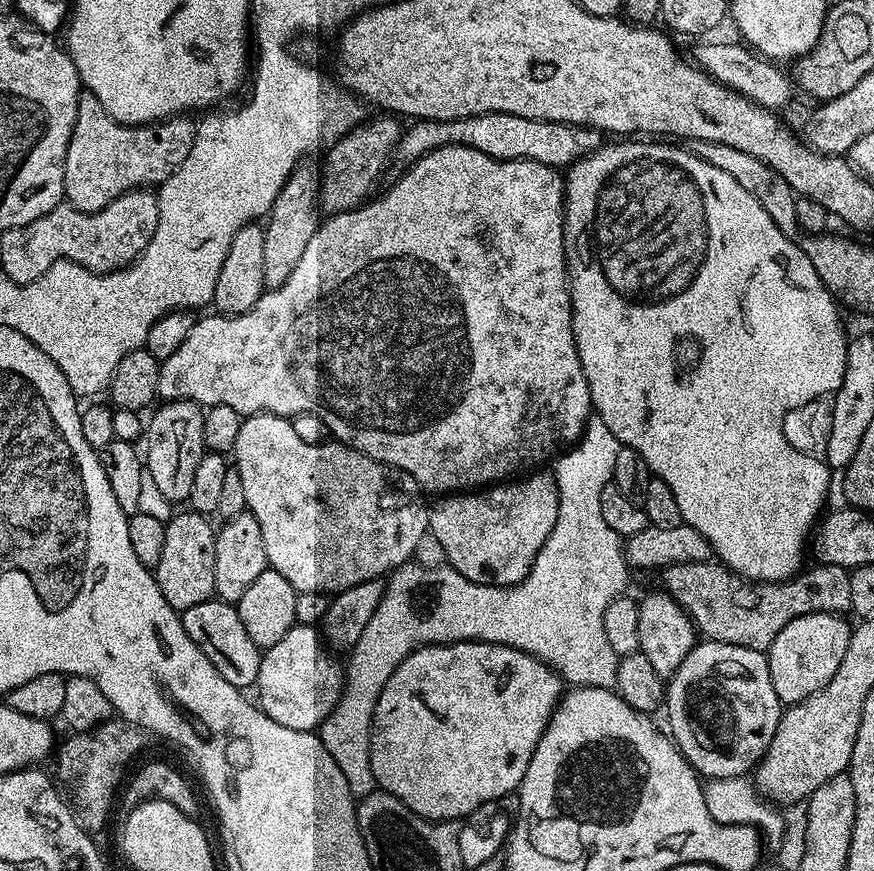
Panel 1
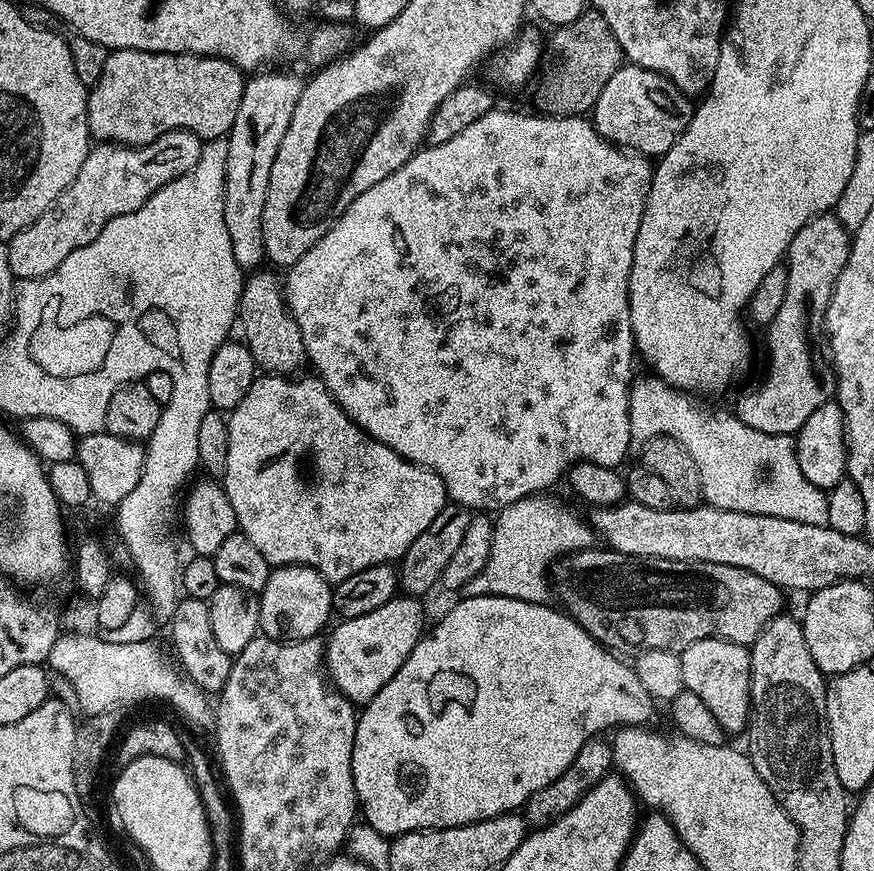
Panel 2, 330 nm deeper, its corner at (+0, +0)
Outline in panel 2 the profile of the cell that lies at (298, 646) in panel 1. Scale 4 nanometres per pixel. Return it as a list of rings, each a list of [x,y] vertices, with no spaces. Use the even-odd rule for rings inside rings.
[[[397,594],[390,602],[386,602],[386,606],[378,606],[378,610],[370,610],[370,614],[362,614],[362,618],[340,620],[337,628],[333,627],[327,633],[324,646],[324,666],[328,679],[346,699],[352,701],[353,705],[363,706],[372,700],[374,694],[378,694],[378,690],[382,690],[382,686],[386,686],[386,682],[390,682],[390,678],[394,678],[394,674],[398,674],[398,670],[402,666],[402,662],[406,662],[410,650],[414,650],[414,646],[424,635],[426,631],[424,608],[419,602],[421,601],[415,595]]]

